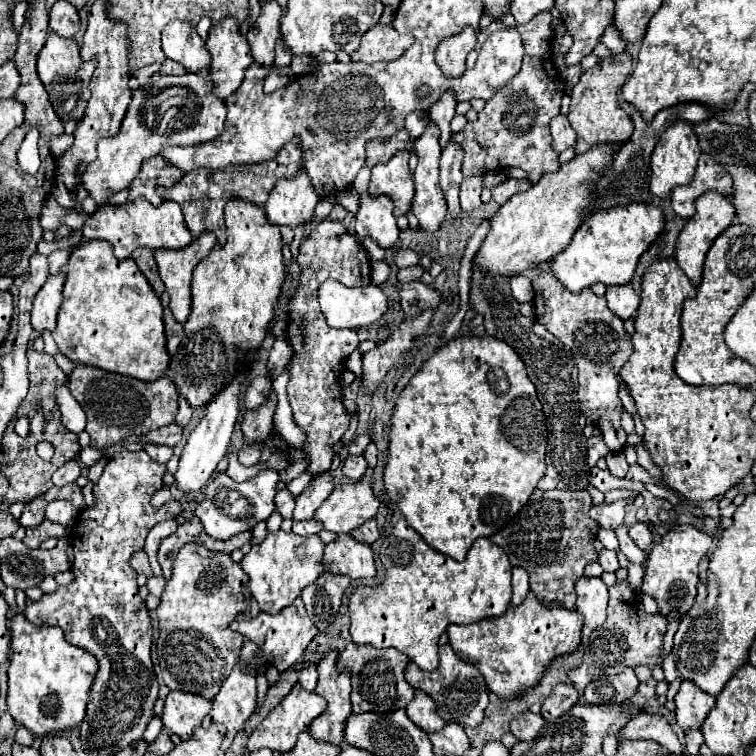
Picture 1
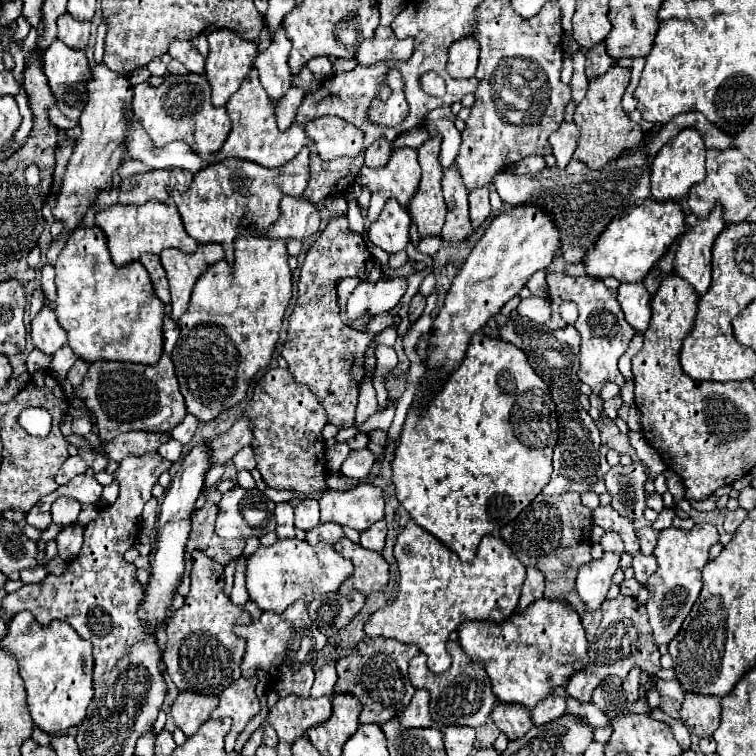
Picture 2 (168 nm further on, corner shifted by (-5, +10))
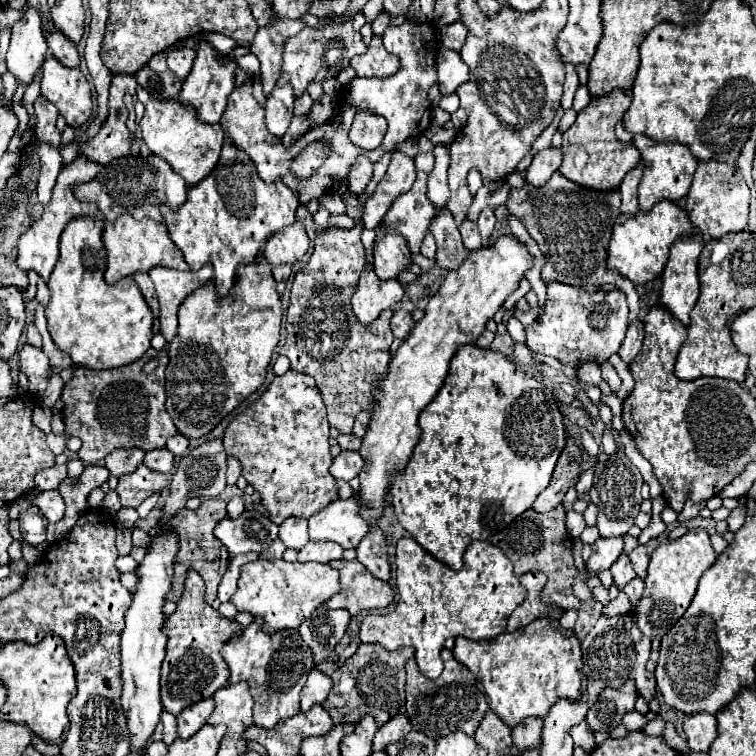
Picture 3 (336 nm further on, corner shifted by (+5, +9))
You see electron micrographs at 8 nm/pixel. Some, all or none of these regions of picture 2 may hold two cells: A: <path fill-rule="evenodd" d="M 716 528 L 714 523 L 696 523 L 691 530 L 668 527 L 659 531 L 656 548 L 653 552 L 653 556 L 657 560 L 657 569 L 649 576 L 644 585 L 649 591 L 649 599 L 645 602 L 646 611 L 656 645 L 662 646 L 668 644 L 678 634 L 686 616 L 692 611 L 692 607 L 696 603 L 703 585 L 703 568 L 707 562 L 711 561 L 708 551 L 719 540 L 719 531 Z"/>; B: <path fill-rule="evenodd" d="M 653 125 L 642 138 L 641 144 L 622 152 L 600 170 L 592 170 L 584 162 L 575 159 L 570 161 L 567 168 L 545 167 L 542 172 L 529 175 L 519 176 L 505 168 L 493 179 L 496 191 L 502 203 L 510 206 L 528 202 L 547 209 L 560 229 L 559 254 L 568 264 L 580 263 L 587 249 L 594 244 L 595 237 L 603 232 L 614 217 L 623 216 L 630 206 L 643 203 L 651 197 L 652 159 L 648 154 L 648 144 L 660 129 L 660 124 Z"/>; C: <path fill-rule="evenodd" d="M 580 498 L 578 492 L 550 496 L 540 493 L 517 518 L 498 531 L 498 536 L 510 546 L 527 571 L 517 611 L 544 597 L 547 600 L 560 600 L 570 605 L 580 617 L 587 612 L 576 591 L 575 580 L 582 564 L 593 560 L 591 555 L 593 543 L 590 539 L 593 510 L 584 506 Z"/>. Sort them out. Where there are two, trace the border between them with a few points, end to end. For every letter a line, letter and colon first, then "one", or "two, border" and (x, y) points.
A: one
B: one
C: two, border (526, 567), (532, 565), (543, 575), (543, 596)

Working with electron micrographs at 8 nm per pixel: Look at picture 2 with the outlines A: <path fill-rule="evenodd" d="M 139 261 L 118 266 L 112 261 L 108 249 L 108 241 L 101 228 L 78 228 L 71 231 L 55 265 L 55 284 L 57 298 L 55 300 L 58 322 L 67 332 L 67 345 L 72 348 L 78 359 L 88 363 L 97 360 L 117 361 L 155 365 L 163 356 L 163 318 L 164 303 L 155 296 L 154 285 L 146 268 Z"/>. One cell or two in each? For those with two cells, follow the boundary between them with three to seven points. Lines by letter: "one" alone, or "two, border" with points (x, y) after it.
A: one

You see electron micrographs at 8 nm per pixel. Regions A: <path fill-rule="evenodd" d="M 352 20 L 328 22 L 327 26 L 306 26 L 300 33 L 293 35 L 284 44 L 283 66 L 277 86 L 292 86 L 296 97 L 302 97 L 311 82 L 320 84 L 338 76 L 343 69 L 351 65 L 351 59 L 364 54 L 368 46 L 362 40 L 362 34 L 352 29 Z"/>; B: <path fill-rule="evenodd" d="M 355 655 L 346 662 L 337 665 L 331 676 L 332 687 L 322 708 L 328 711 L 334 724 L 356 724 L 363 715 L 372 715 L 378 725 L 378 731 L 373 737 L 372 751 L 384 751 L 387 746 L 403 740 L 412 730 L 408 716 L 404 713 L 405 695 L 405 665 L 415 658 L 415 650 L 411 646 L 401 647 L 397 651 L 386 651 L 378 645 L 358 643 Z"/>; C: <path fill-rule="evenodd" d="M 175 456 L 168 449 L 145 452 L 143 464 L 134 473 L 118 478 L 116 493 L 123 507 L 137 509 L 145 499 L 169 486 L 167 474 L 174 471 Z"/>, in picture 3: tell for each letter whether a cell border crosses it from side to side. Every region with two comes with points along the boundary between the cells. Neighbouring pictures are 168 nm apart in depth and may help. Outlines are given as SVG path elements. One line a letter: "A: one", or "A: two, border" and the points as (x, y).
A: one
B: two, border (403, 711), (401, 710), (379, 728)
C: two, border (142, 464), (154, 471), (166, 476)

